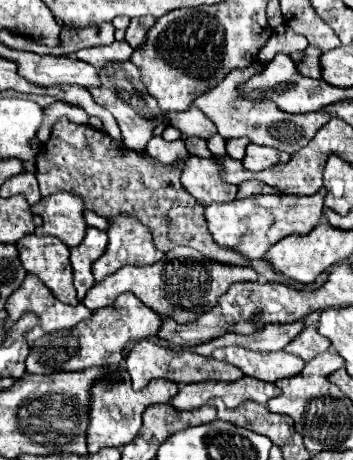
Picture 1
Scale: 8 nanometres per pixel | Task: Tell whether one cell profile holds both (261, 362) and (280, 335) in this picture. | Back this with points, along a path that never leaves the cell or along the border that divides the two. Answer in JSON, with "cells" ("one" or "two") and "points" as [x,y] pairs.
{"cells":"two","points":[[212,357],[214,350],[230,346],[246,348],[246,350],[253,350],[254,352],[267,353],[284,350]]}

